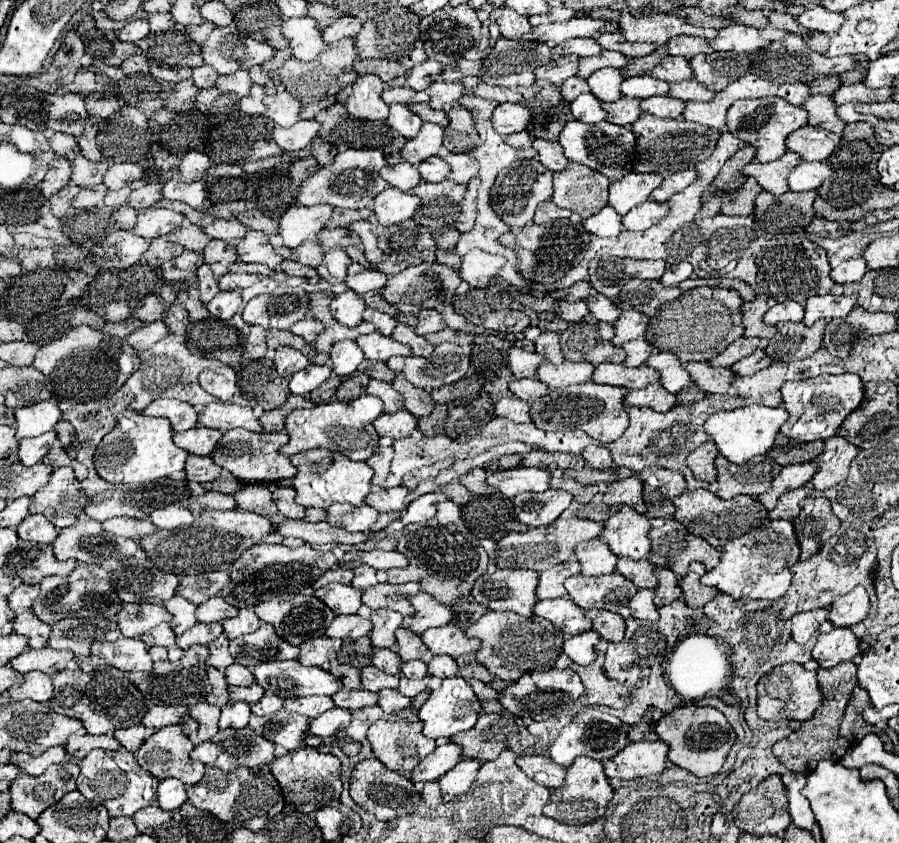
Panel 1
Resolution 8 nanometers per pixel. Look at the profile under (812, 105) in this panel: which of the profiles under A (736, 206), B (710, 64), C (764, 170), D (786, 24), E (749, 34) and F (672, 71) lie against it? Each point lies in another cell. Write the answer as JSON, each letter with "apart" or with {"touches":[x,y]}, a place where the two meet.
{"A":"apart","B":"apart","C":"apart","D":"apart","E":"apart","F":"apart"}

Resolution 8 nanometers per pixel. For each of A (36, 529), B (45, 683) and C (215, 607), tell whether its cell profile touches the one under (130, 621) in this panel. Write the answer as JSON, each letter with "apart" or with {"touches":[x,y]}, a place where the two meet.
{"A":"apart","B":"apart","C":"apart"}

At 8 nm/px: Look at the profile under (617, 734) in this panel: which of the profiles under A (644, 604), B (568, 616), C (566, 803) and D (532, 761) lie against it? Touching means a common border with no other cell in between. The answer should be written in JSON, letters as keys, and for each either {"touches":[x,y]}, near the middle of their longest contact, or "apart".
{"A":"apart","B":"apart","C":{"touches":[587,757]},"D":{"touches":[556,763]}}

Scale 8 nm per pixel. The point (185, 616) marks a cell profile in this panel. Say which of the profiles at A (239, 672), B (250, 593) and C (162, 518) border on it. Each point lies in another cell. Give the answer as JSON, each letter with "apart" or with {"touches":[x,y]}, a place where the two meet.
{"A":"apart","B":"apart","C":"apart"}

